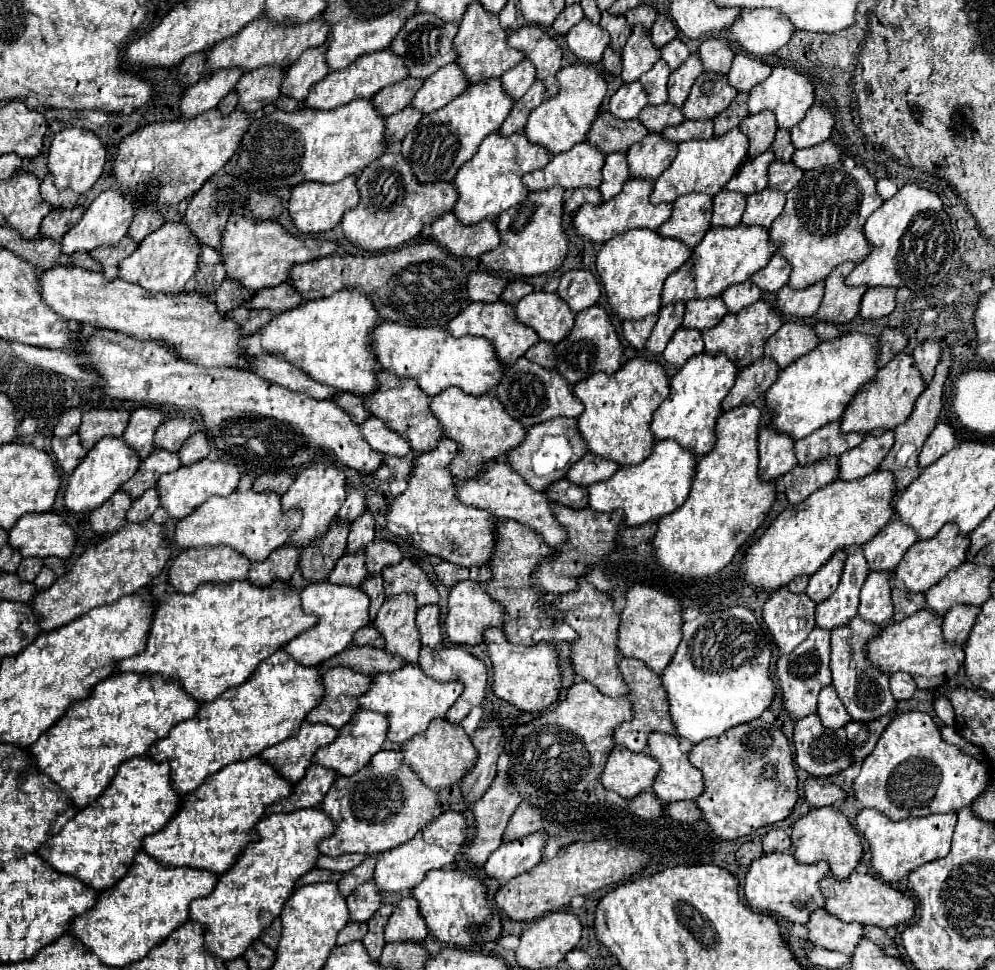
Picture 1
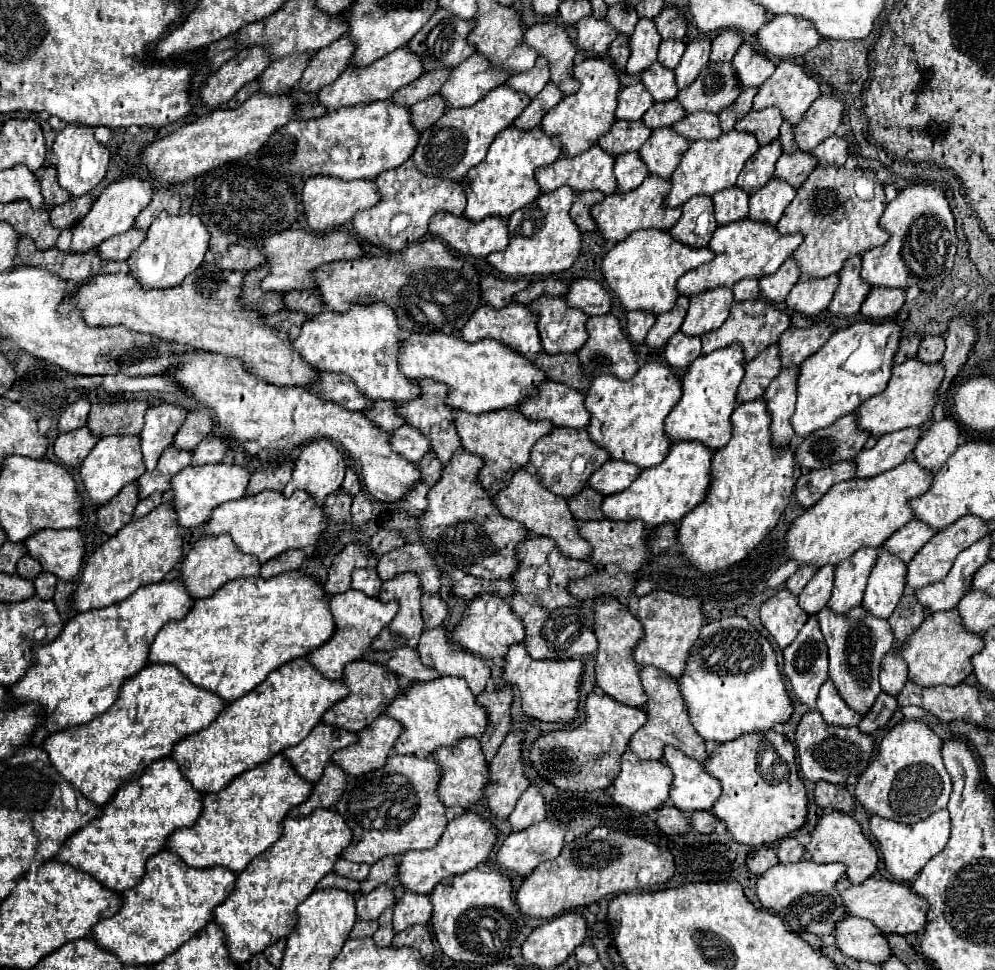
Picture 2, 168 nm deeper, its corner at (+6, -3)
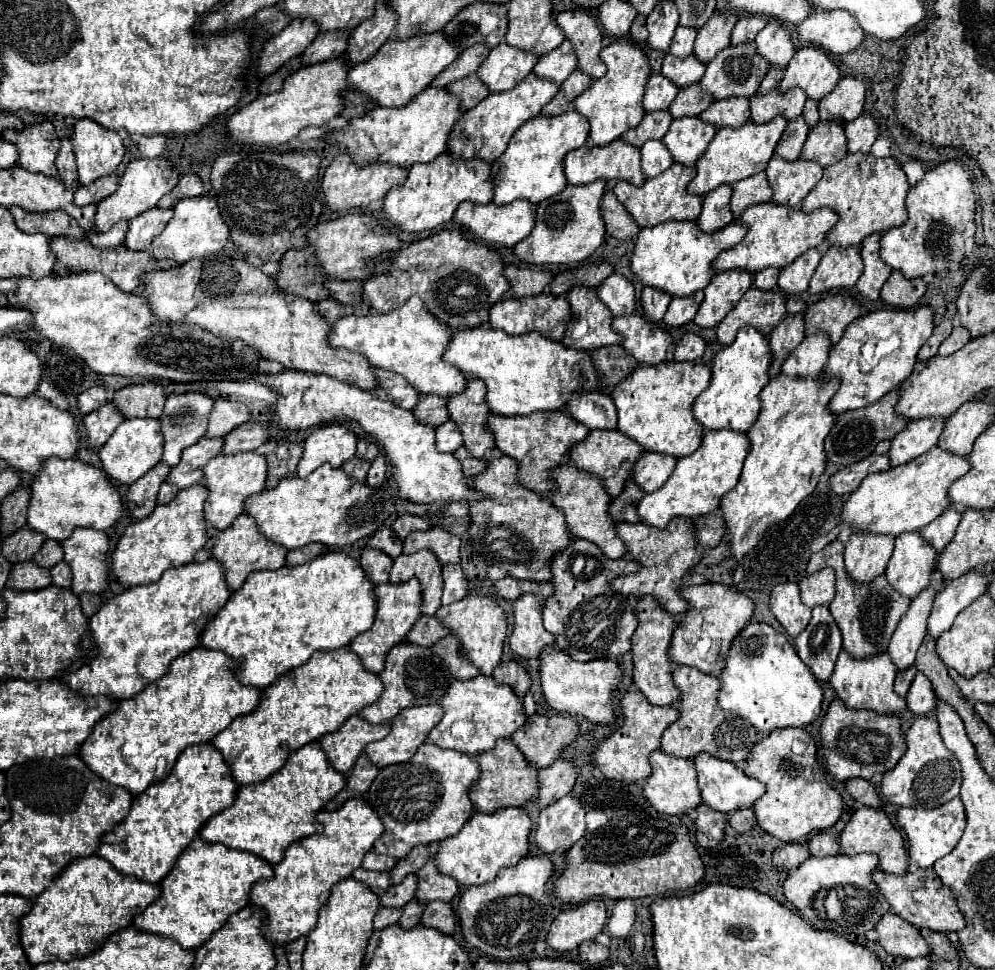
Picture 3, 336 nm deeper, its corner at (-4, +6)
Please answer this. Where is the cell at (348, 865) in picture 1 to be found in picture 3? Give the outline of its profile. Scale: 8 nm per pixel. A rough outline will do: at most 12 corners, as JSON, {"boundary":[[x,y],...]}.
{"boundary":[[365,855],[363,869],[389,871],[397,865],[395,857]]}

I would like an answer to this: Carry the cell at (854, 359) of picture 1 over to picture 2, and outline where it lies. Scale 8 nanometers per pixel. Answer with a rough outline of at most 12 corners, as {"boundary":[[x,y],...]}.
{"boundary":[[857,322],[803,362],[797,436],[883,392],[901,328]]}

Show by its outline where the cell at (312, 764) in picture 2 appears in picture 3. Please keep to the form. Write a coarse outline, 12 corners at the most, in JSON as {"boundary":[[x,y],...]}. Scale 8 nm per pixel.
{"boundary":[[353,715],[319,743],[337,771],[349,773],[365,745],[385,739],[389,723]]}

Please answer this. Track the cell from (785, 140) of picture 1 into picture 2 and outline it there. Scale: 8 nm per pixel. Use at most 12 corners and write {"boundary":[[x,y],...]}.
{"boundary":[[783,122],[779,142],[783,154],[793,154],[797,144],[793,138],[793,126]]}

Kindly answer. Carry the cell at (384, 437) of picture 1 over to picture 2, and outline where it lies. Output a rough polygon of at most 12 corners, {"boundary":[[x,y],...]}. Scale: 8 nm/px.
{"boundary":[[407,424],[389,432],[395,454],[411,462],[431,450],[427,438]]}

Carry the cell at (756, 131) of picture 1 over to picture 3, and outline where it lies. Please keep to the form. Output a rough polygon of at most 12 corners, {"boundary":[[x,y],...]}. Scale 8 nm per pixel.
{"boundary":[[799,87],[753,95],[751,121],[793,121],[807,95]]}

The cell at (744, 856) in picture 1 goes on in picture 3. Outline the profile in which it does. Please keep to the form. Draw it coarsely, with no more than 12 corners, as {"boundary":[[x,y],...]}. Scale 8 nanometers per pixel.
{"boundary":[[785,843],[773,853],[781,869],[795,869],[809,859],[809,847]]}

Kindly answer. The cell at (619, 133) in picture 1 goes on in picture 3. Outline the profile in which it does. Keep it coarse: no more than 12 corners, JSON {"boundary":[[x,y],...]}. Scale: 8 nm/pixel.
{"boundary":[[669,111],[645,113],[639,127],[621,135],[641,147],[649,139],[663,139],[673,117]]}

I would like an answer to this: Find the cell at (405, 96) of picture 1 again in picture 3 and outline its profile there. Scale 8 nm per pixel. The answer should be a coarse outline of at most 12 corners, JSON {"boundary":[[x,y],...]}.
{"boundary":[[471,45],[453,65],[431,87],[447,87],[477,73],[491,49]]}

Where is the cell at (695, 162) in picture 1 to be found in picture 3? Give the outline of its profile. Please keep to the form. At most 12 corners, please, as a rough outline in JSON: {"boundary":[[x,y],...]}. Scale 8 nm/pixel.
{"boundary":[[723,127],[697,161],[691,195],[765,171],[787,127]]}

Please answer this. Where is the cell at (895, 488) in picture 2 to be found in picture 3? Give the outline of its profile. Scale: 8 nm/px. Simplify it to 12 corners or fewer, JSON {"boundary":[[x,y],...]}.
{"boundary":[[935,447],[865,477],[845,501],[853,531],[895,537],[951,507],[971,465]]}

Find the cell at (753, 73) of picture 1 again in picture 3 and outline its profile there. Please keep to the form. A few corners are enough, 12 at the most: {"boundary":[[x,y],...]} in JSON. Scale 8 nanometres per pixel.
{"boundary":[[777,19],[757,33],[757,51],[787,67],[795,53],[787,27]]}

